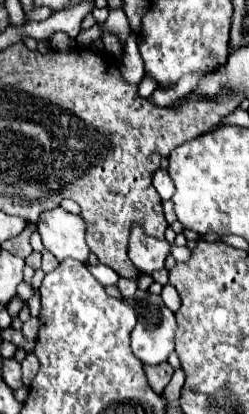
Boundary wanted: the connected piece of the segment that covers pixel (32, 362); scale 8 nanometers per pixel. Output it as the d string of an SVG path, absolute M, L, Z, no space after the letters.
M30 353L27 354L26 358L22 361L21 366L22 381L26 387L29 387L40 368L40 363L34 353Z

